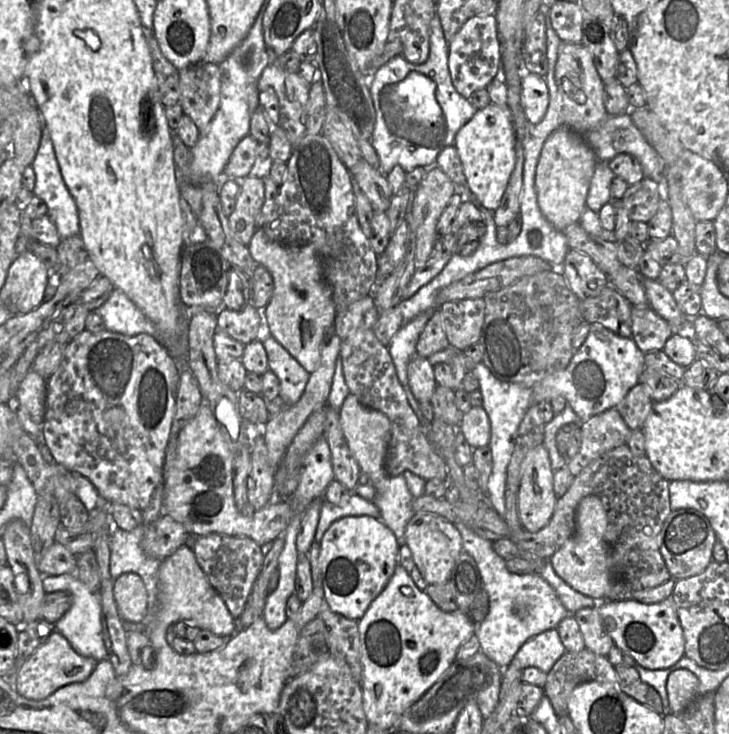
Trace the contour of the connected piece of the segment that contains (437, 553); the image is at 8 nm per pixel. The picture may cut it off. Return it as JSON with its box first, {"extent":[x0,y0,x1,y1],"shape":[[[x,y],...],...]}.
{"extent":[404,512,463,586],"shape":[[[417,512],[413,515],[406,525],[404,543],[409,547],[428,586],[448,582],[455,562],[463,551],[462,538],[455,524],[431,512]]]}

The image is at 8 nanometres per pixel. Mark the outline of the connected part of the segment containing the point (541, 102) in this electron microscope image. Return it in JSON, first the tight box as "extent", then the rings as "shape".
{"extent":[521,72,548,125],"shape":[[[524,72],[521,81],[521,104],[531,125],[539,123],[548,108],[548,88],[544,77]]]}

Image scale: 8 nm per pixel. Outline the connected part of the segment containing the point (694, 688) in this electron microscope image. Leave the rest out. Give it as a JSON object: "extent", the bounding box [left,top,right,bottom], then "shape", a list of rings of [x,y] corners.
{"extent":[666,670,700,715],"shape":[[[674,670],[668,676],[666,690],[671,713],[681,715],[700,695],[699,679],[689,670]]]}

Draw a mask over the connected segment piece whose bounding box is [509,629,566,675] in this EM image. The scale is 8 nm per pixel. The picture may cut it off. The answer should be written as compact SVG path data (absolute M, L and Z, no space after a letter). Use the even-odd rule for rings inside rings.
M550 629L525 642L509 665L521 670L536 667L548 675L565 652L559 632Z

